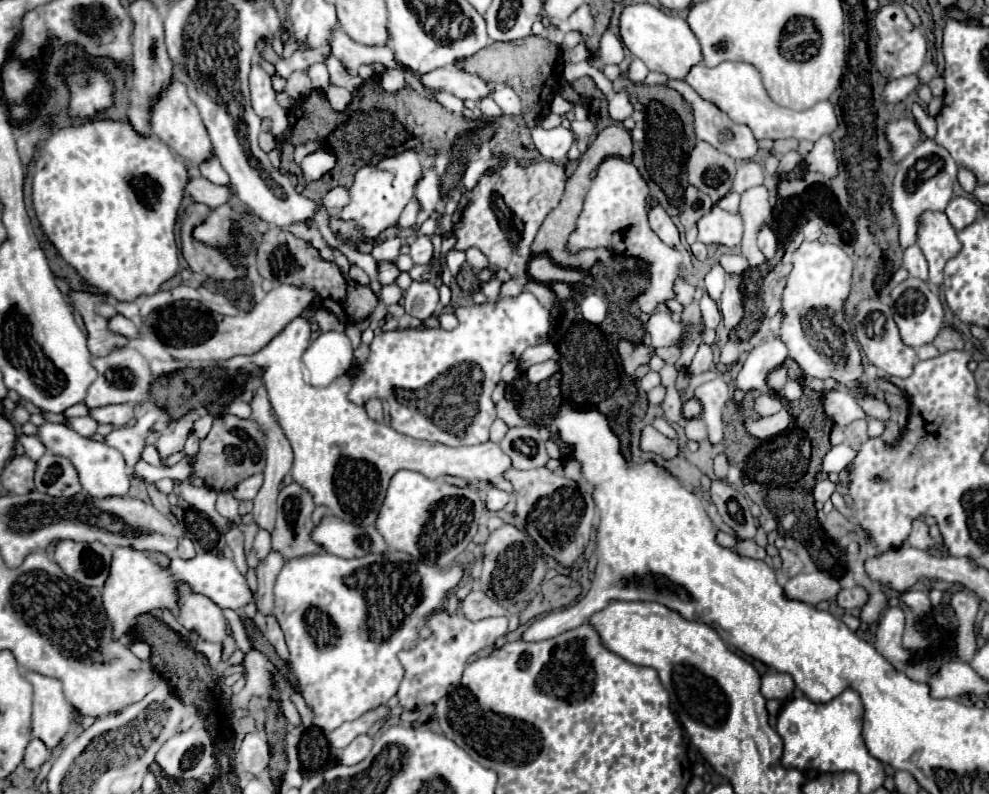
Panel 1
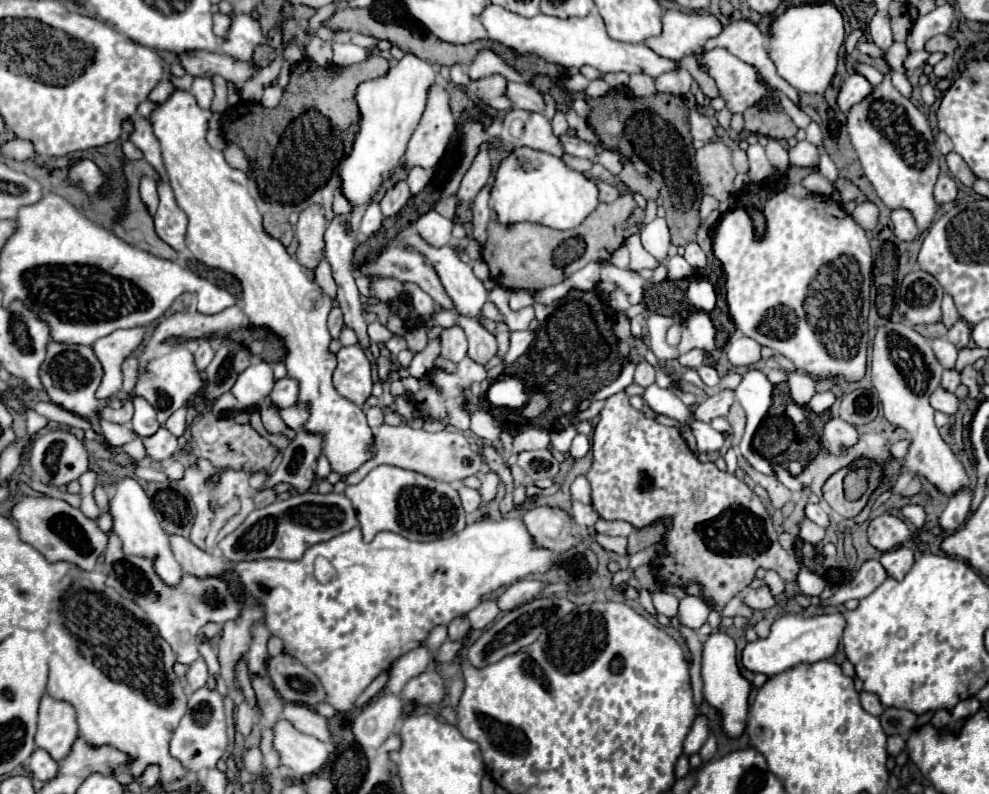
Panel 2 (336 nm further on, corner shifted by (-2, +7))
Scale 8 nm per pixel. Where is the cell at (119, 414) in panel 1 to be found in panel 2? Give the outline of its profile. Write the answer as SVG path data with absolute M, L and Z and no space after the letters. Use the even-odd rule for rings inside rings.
M127 402L119 410L115 410L115 408L103 408L101 418L109 420L109 422L115 422L115 424L129 424L133 420L133 404Z

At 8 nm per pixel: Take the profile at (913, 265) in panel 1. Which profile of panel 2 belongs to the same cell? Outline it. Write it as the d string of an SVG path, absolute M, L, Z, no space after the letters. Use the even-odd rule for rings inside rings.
M893 210L891 222L895 226L895 236L897 238L901 238L905 242L913 242L919 236L915 220L913 220L913 216L909 212L905 212L905 210Z

